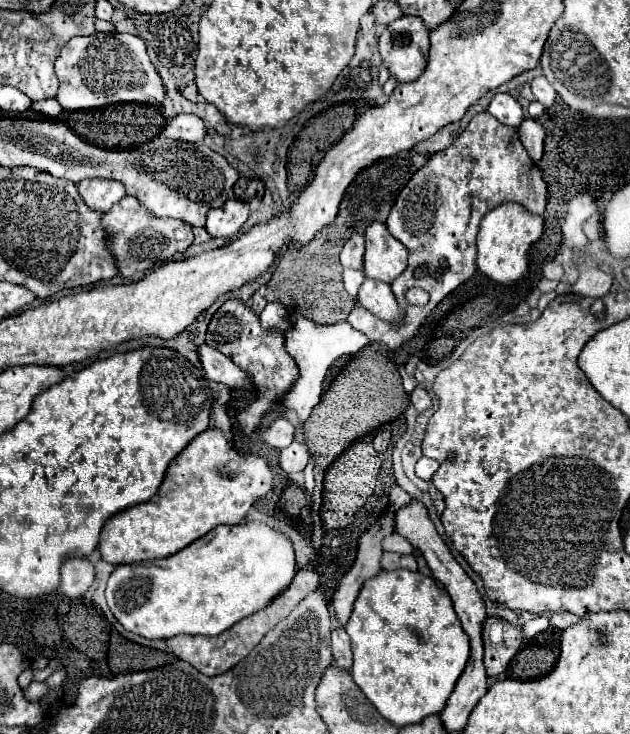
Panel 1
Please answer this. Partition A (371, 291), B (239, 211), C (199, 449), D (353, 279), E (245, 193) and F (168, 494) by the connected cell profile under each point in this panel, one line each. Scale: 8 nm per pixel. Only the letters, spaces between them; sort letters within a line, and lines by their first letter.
A
B
C F
D
E

